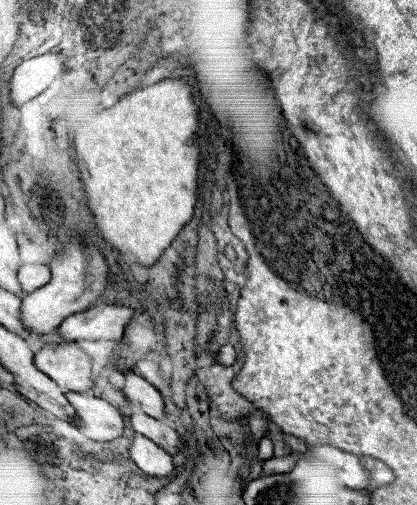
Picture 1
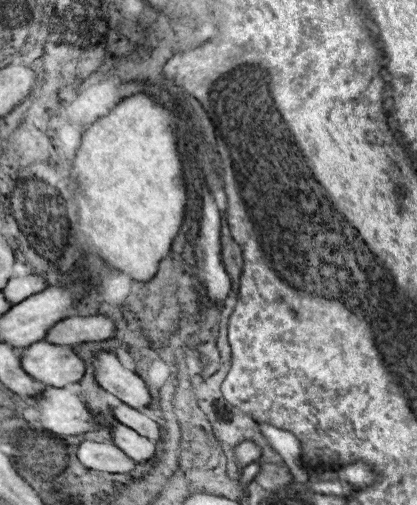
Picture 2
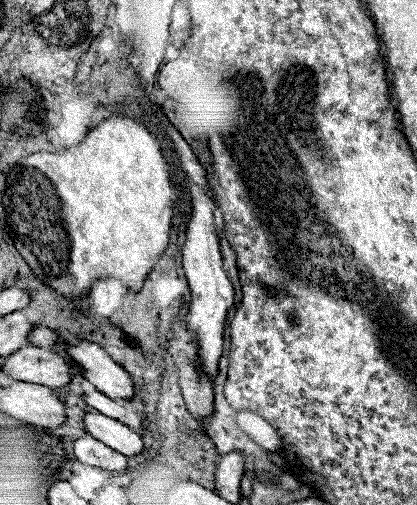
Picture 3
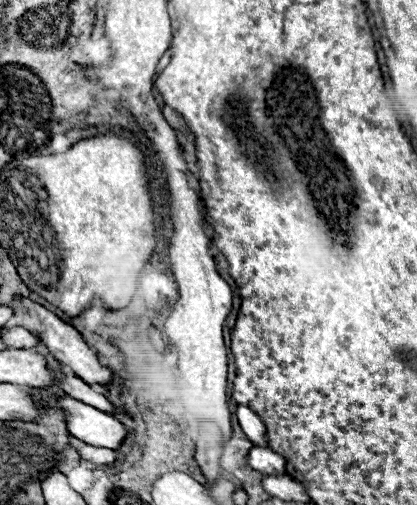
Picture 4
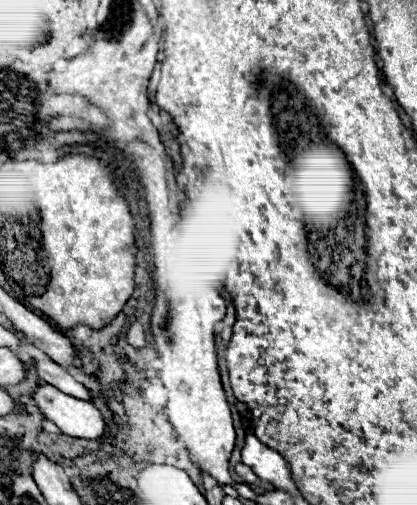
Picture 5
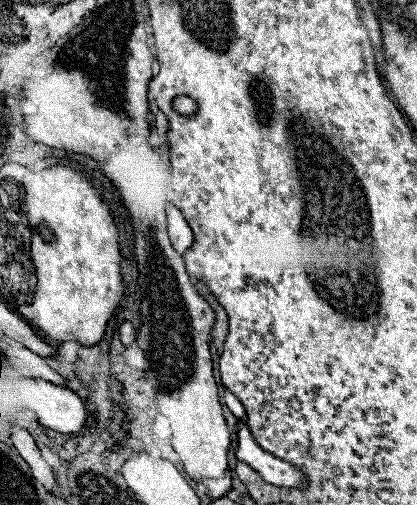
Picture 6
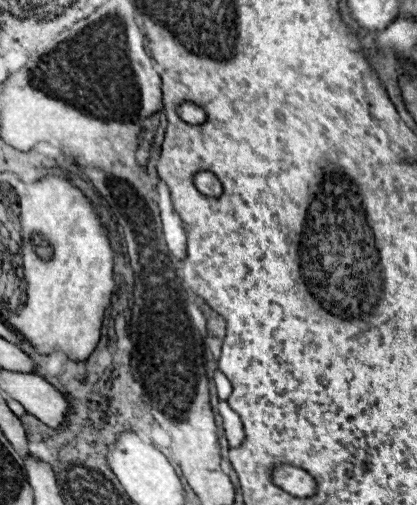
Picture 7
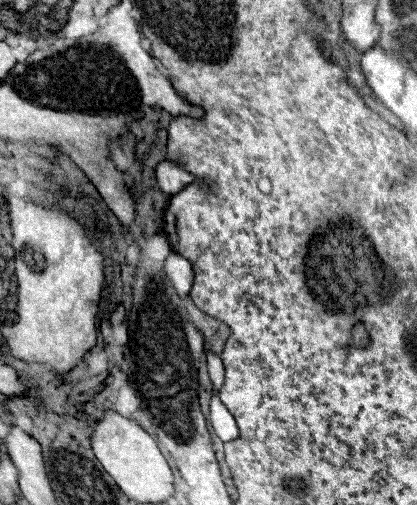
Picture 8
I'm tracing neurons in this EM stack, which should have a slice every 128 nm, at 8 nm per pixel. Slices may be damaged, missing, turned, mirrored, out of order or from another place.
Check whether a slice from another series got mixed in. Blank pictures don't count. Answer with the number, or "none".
none

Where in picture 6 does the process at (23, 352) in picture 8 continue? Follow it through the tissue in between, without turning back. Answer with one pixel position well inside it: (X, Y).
(76, 244)

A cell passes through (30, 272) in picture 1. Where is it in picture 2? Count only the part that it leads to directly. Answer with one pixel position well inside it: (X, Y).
(19, 288)

